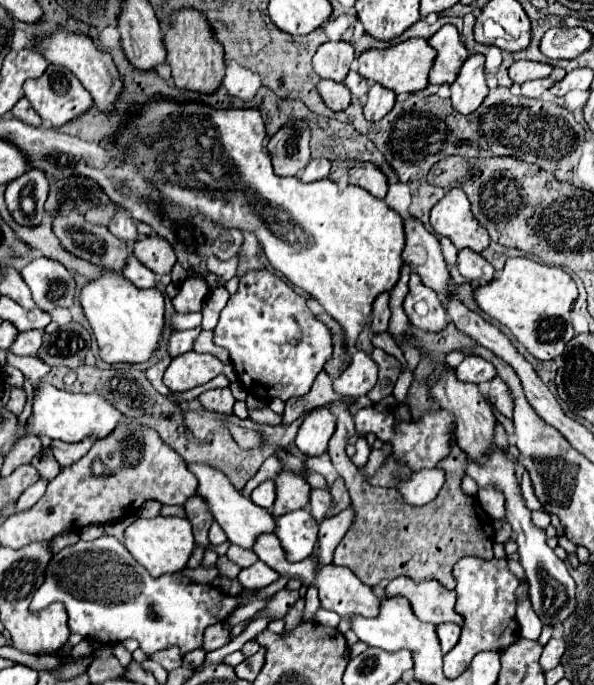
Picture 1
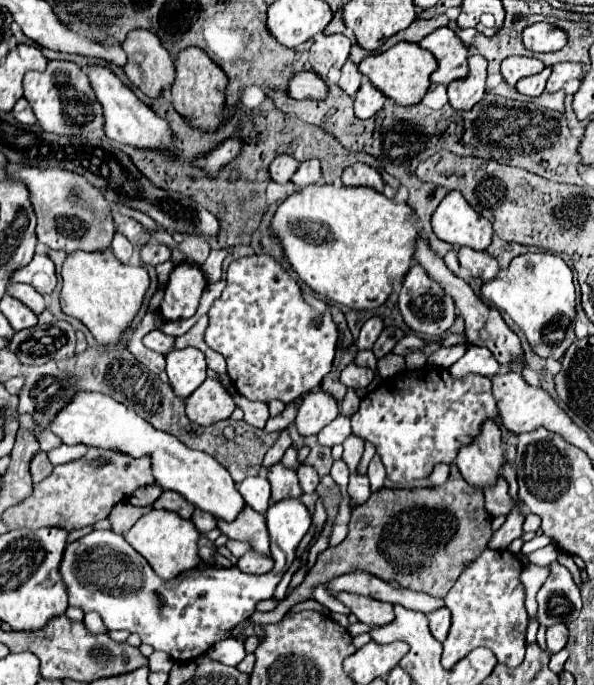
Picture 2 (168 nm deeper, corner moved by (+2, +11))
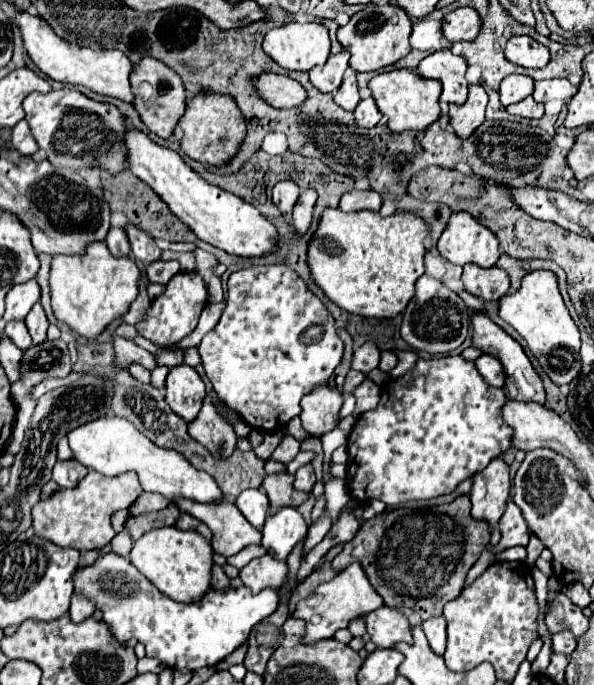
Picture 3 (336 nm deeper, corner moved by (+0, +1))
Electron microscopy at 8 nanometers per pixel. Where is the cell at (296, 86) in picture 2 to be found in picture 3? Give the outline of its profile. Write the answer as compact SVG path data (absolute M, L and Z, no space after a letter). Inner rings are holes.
M262 73L254 83L256 83L260 95L272 107L292 109L292 107L300 107L300 103L304 103L304 99L306 99L304 87L286 75Z

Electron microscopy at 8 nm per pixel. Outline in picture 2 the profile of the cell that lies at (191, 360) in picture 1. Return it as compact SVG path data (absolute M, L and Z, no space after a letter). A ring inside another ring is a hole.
M194 347L174 349L166 355L166 373L174 393L180 399L190 397L204 383L206 369L208 365L204 353Z

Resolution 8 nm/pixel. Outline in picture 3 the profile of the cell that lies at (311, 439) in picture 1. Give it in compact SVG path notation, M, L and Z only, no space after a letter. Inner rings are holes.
M328 385L316 387L302 399L302 427L312 437L322 437L338 425L342 409L342 393L330 389Z

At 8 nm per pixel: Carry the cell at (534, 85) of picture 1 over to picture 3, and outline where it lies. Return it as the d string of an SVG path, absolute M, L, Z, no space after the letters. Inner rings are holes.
M532 95L526 97L526 99L520 101L520 103L514 103L512 107L506 107L506 109L508 109L508 113L512 113L512 115L520 115L520 117L528 117L528 119L540 119L540 117L544 115L544 105L542 105L542 103L536 103L536 101L532 99Z

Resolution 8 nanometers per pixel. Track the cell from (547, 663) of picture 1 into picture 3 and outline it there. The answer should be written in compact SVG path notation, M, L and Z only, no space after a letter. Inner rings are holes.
M562 631L552 635L554 641L554 653L562 653L562 655L570 655L576 649L576 637L570 631Z

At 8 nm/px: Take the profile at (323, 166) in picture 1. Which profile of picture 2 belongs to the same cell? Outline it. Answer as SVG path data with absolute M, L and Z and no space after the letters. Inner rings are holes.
M310 159L310 161L304 161L304 163L300 165L300 169L294 173L292 185L294 185L294 189L298 191L298 189L304 189L306 185L318 183L320 177L322 177L322 173L320 173L320 161Z

